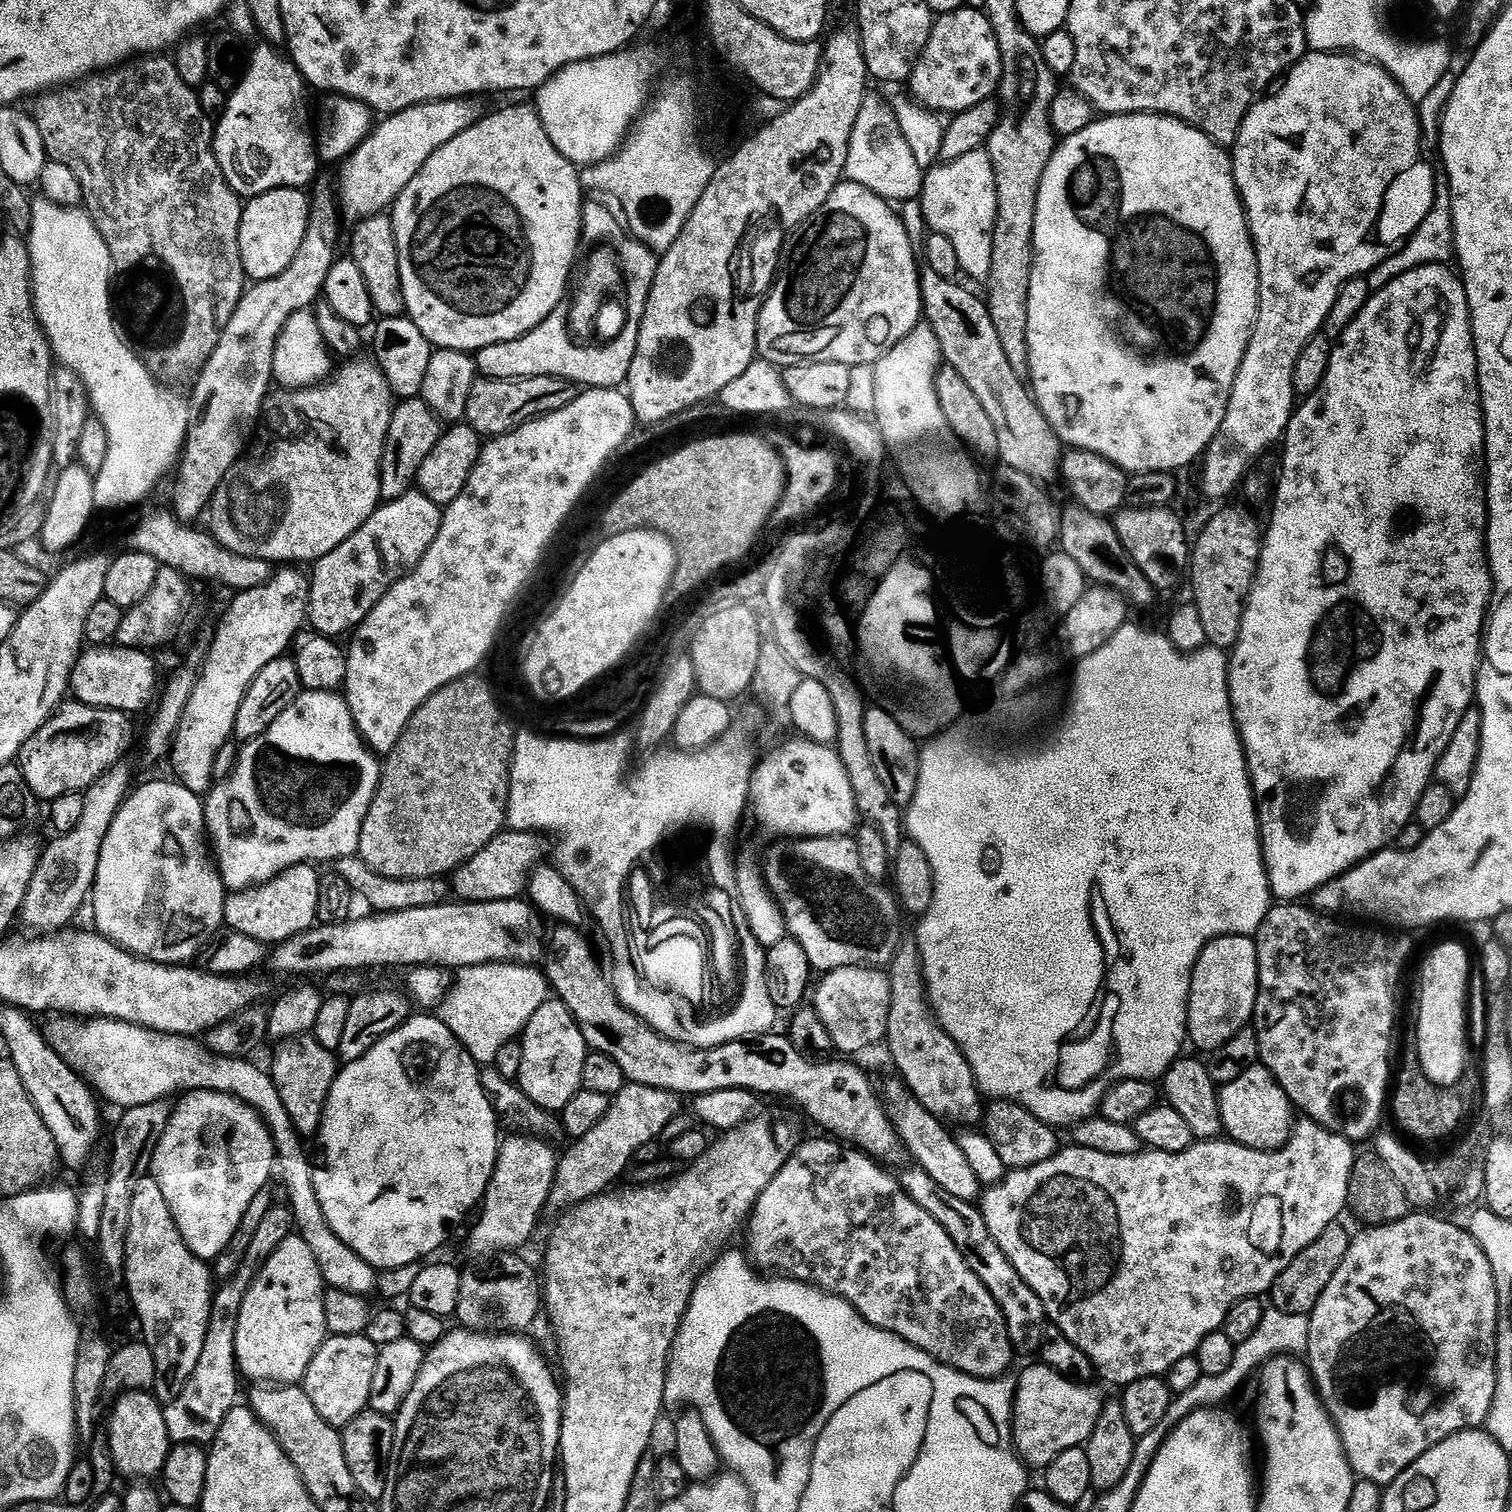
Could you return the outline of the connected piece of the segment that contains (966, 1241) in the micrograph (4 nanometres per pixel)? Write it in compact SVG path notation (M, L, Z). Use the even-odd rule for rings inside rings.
M919 1166L911 1167L898 1176L900 1184L904 1187L904 1193L914 1202L918 1202L918 1206L922 1206L922 1210L926 1210L926 1214L930 1214L930 1218L938 1222L938 1226L942 1226L942 1230L950 1236L950 1242L964 1255L964 1261L970 1266L970 1270L974 1270L978 1278L984 1276L982 1283L985 1280L1000 1280L1000 1276L1008 1276L1012 1264L1002 1254L1000 1248L993 1245L979 1207L972 1205L971 1208L971 1203L948 1195Z

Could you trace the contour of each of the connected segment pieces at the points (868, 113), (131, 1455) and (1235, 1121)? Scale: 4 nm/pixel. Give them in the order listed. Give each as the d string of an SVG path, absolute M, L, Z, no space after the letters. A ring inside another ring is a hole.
M867 93L859 103L851 130L843 177L849 183L865 186L891 204L899 204L919 197L924 174L925 169L916 162L890 105L879 93Z
M124 1390L115 1397L116 1405L111 1405L108 1426L108 1444L106 1451L111 1457L115 1475L125 1476L128 1480L140 1480L143 1476L152 1476L161 1471L167 1460L170 1439L167 1434L166 1421L163 1418L161 1401L152 1397L148 1390Z
M1260 1062L1245 1067L1229 1084L1219 1089L1220 1116L1223 1135L1247 1148L1267 1152L1282 1147L1293 1134L1293 1109L1289 1098L1276 1083L1275 1077Z

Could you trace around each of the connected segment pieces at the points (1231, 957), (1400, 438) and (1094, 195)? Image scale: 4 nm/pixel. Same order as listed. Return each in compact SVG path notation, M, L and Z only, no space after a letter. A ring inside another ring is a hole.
M1246 934L1218 936L1204 947L1193 966L1191 981L1186 988L1186 1036L1200 1048L1219 1050L1227 1040L1241 1035L1244 1023L1253 1019L1258 993L1258 965L1254 959L1254 942Z
M1438 263L1438 264L1422 264L1422 265L1420 265L1420 267L1419 267L1419 268L1410 268L1410 269L1408 269L1408 271L1406 271L1406 272L1404 272L1404 273L1402 273L1402 274L1401 274L1401 275L1400 275L1400 276L1395 276L1395 277L1394 277L1394 279L1392 279L1392 280L1391 280L1391 281L1390 281L1390 283L1388 283L1388 284L1385 284L1385 285L1383 285L1383 286L1380 286L1380 287L1377 287L1377 288L1376 288L1376 289L1375 289L1375 291L1373 291L1373 293L1372 293L1372 297L1370 297L1370 299L1368 299L1368 301L1367 301L1367 302L1366 302L1366 306L1362 306L1362 310L1361 310L1361 311L1360 311L1360 312L1359 312L1359 314L1358 314L1358 315L1357 315L1357 316L1356 316L1356 317L1355 317L1355 318L1354 318L1354 319L1352 319L1352 323L1351 323L1351 324L1349 324L1349 325L1348 325L1348 327L1347 327L1347 328L1345 328L1345 329L1344 329L1344 331L1343 331L1343 333L1342 333L1342 335L1341 335L1341 336L1340 336L1340 337L1339 337L1339 340L1340 340L1340 339L1341 339L1341 340L1340 340L1340 345L1339 345L1339 344L1338 344L1338 343L1337 343L1337 344L1336 344L1336 345L1335 345L1335 348L1334 348L1334 351L1333 351L1333 354L1332 354L1332 360L1331 360L1331 361L1330 361L1330 362L1329 362L1329 363L1328 363L1328 373L1326 373L1326 374L1325 374L1325 376L1324 376L1324 381L1323 381L1323 382L1321 382L1321 384L1320 384L1320 386L1319 386L1319 388L1317 388L1317 389L1316 389L1316 391L1315 391L1315 392L1313 392L1313 393L1311 393L1311 394L1308 394L1308 395L1305 395L1305 396L1304 396L1304 397L1303 397L1303 400L1302 400L1302 403L1301 403L1301 404L1300 404L1300 405L1299 405L1299 407L1297 407L1297 409L1296 409L1296 411L1295 411L1295 412L1293 412L1293 413L1292 413L1292 421L1290 421L1290 423L1288 423L1288 430L1287 430L1287 432L1285 432L1285 433L1284 433L1284 439L1283 439L1283 441L1282 441L1282 449L1283 449L1283 448L1284 448L1284 469L1282 469L1282 470L1281 470L1281 472L1280 472L1280 485L1278 485L1278 486L1277 486L1277 488L1276 488L1276 501L1274 501L1274 502L1273 502L1273 504L1272 504L1272 517L1270 517L1270 518L1269 518L1269 520L1268 520L1268 524L1267 524L1267 520L1266 520L1266 531L1265 531L1265 532L1264 532L1264 533L1263 533L1263 536L1262 536L1262 543L1261 543L1261 545L1260 545L1260 567L1259 567L1259 568L1257 568L1257 570L1256 570L1256 580L1255 580L1255 582L1253 582L1253 583L1252 583L1252 593L1250 593L1250 594L1249 594L1249 595L1248 595L1248 603L1247 603L1247 604L1245 604L1245 605L1244 605L1244 613L1243 613L1243 614L1242 614L1242 620L1241 620L1241 622L1240 622L1240 632L1239 632L1239 633L1237 633L1237 635L1236 635L1236 643L1235 643L1235 645L1234 645L1234 647L1233 647L1233 648L1232 648L1232 649L1231 649L1231 652L1230 652L1230 659L1229 659L1229 661L1228 661L1228 695L1229 695L1229 697L1230 697L1230 703L1231 703L1231 706L1232 706L1232 711L1233 711L1233 713L1234 713L1234 720L1235 720L1235 723L1236 723L1236 724L1237 724L1237 725L1238 725L1238 732L1239 732L1239 735L1240 735L1240 736L1241 736L1241 737L1242 737L1242 747L1243 747L1243 749L1244 749L1244 751L1245 751L1245 753L1246 753L1246 763L1247 763L1247 766L1248 766L1248 770L1249 770L1249 773L1250 773L1250 781L1251 781L1251 784L1252 784L1252 790L1253 790L1253 793L1254 793L1254 796L1255 796L1255 798L1256 798L1256 800L1257 800L1257 801L1260 801L1260 802L1262 802L1262 803L1261 803L1261 804L1260 804L1260 805L1259 805L1259 808L1258 808L1258 812L1259 812L1259 815L1260 815L1260 816L1261 816L1261 817L1262 817L1262 819L1261 819L1261 820L1260 820L1260 839L1261 839L1261 841L1262 841L1262 864L1263 864L1263 867L1264 867L1264 868L1265 868L1265 869L1266 869L1266 883L1267 883L1267 885L1268 885L1268 887L1269 887L1269 889L1270 889L1270 892L1271 892L1271 895L1272 895L1272 896L1273 896L1273 897L1275 897L1275 899L1276 899L1276 900L1277 900L1277 901L1280 901L1280 902L1300 902L1300 901L1303 901L1303 900L1304 900L1304 899L1305 899L1305 898L1308 898L1308 897L1311 897L1311 895L1312 895L1312 893L1314 893L1314 892L1316 892L1316 891L1318 891L1318 889L1320 889L1320 887L1321 887L1321 886L1323 886L1323 885L1324 885L1324 884L1328 884L1328 883L1330 883L1330 881L1331 881L1331 880L1333 880L1333 879L1334 879L1334 878L1338 878L1338 877L1339 877L1339 876L1341 876L1341 875L1342 875L1342 874L1343 874L1343 872L1349 872L1349 871L1350 871L1350 870L1351 870L1351 868L1353 868L1353 867L1354 867L1354 866L1358 866L1358 865L1359 865L1359 864L1360 864L1360 863L1362 863L1362 862L1363 862L1363 861L1364 861L1364 860L1369 860L1369 858L1371 858L1371 857L1372 857L1372 856L1376 856L1376 855L1377 855L1377 854L1378 854L1378 853L1379 853L1379 852L1383 852L1383 851L1385 851L1385 849L1387 849L1387 848L1388 848L1388 847L1389 847L1389 845L1391 845L1391 844L1388 844L1388 843L1390 843L1390 842L1391 842L1391 840L1392 840L1392 839L1394 839L1394 838L1395 838L1395 836L1396 836L1396 835L1398 835L1398 834L1399 834L1399 832L1400 832L1400 831L1402 831L1402 830L1403 830L1403 828L1404 828L1404 827L1406 827L1406 826L1407 826L1407 824L1408 824L1408 823L1410 823L1410 822L1411 822L1411 820L1412 820L1412 815L1414 815L1414 814L1415 814L1415 812L1416 812L1416 807L1418 807L1418 806L1419 806L1419 804L1420 804L1420 799L1422 799L1422 798L1423 798L1423 796L1424 796L1424 791L1426 791L1426 790L1427 790L1427 788L1428 788L1428 783L1429 783L1429 784L1430 784L1430 785L1431 785L1431 784L1432 784L1432 783L1433 783L1433 780L1434 780L1434 777L1435 777L1435 775L1436 775L1436 763L1438 763L1438 761L1440 761L1440 755L1442 755L1442 754L1443 754L1443 753L1444 753L1444 751L1445 751L1445 750L1446 750L1446 746L1450 746L1450 738L1451 738L1451 737L1452 737L1452 735L1453 735L1453 734L1454 734L1454 730L1458 730L1458 722L1462 722L1462 718L1463 718L1463 717L1464 717L1464 715L1466 715L1466 714L1467 714L1467 713L1468 713L1468 709L1469 709L1469 708L1471 708L1471 707L1473 707L1473 704L1474 704L1474 701L1475 701L1475 700L1476 700L1476 682L1477 682L1477 679L1478 679L1478 673L1479 673L1479 671L1480 671L1480 669L1481 669L1481 667L1482 667L1482 633L1483 633L1483 632L1484 632L1484 631L1485 631L1485 628L1486 628L1486 621L1487 621L1487 619L1488 619L1488 617L1489 617L1489 615L1490 615L1490 605L1491 605L1491 603L1492 603L1492 601L1493 601L1493 599L1494 599L1494 572L1493 572L1493 569L1492 569L1492 568L1491 568L1491 567L1490 567L1490 568L1489 568L1489 569L1488 569L1488 556L1489 556L1489 560L1490 560L1490 548L1489 548L1489 552L1488 552L1488 548L1487 548L1487 546L1486 546L1486 545L1484 545L1484 535L1486 535L1486 534L1487 534L1487 532L1488 532L1488 524L1489 524L1489 525L1490 525L1490 513L1489 513L1489 510L1488 510L1488 497L1487 497L1487 495L1486 495L1486 480L1485 480L1485 477L1484 477L1484 476L1483 476L1483 475L1482 475L1482 468L1481 468L1481 465L1480 465L1480 468L1479 468L1479 466L1478 466L1478 465L1476 465L1476 460L1480 460L1480 461L1483 461L1483 460L1484 460L1484 459L1485 459L1485 456L1486 456L1486 437L1485 437L1485 435L1484 435L1484 406L1483 406L1483 403L1482 403L1482 397L1481 397L1481 394L1480 394L1480 370L1479 370L1479 367L1478 367L1478 361L1477 361L1477 358L1476 358L1476 340L1475 340L1475 338L1473 338L1473 337L1472 337L1472 311L1471 311L1471 310L1469 310L1469 309L1468 309L1468 295L1467 295L1467 294L1466 294L1466 290L1465 290L1465 289L1464 289L1464 282L1463 282L1463 279L1461 279L1461 277L1460 277L1460 276L1459 276L1459 275L1457 275L1457 273L1456 273L1456 272L1455 272L1455 271L1453 271L1453 272L1454 272L1454 273L1452 273L1452 272L1451 272L1451 270L1450 270L1450 269L1448 269L1448 268L1444 268L1444 267L1448 267L1448 266L1445 266L1445 265L1444 265L1444 264L1443 264L1443 263Z
M1155 112L1108 114L1093 119L1085 128L1065 135L1057 143L1036 192L1036 213L1032 219L1032 267L1028 274L1026 371L1032 375L1030 392L1050 426L1069 449L1098 454L1129 474L1176 474L1179 468L1203 457L1226 418L1234 378L1248 352L1248 339L1258 319L1256 310L1260 304L1262 260L1248 228L1248 213L1244 210L1236 182L1233 157L1229 153L1228 157L1211 139L1215 140L1205 129L1174 116ZM1178 156L1182 158L1182 164L1176 162Z

